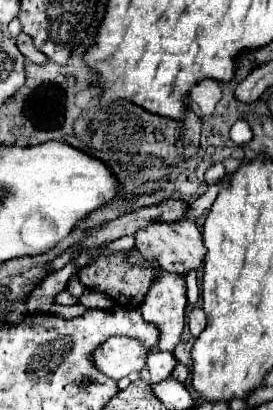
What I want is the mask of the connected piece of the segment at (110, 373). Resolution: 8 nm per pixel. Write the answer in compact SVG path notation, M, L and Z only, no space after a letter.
M116 336L104 340L94 352L92 352L92 364L98 366L100 372L104 372L112 380L120 380L128 376L130 372L140 372L144 368L148 350L144 350L142 342Z

